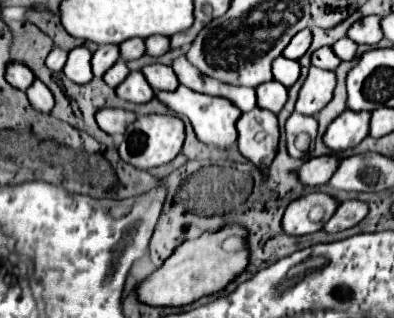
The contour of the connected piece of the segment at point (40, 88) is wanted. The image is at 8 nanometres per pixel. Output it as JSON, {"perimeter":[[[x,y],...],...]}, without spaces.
{"perimeter":[[[34,80],[32,82],[32,86],[26,90],[26,96],[28,96],[28,100],[30,100],[30,104],[36,108],[36,110],[40,110],[40,112],[44,112],[44,114],[50,114],[50,110],[52,110],[52,106],[54,106],[54,96],[52,96],[52,92],[46,88],[46,84],[42,82],[42,80]]]}

